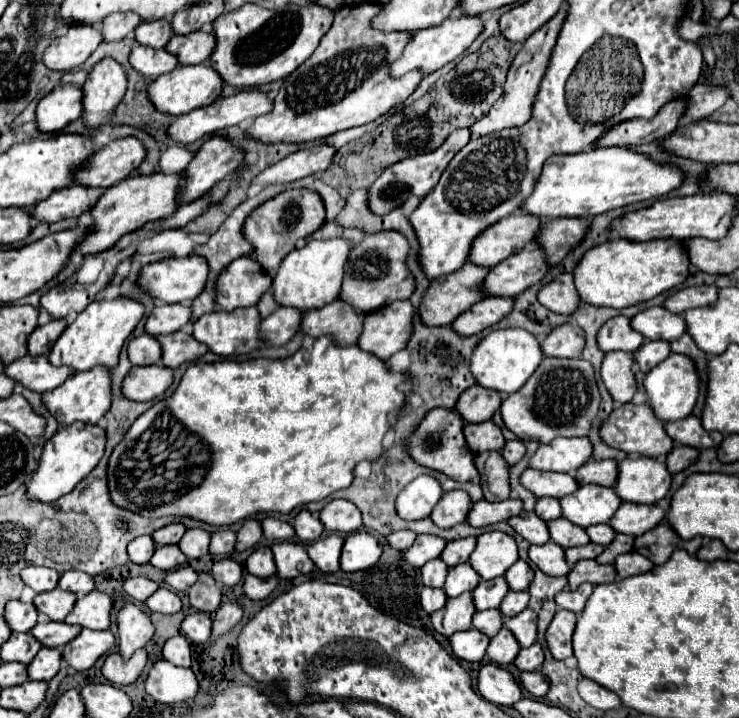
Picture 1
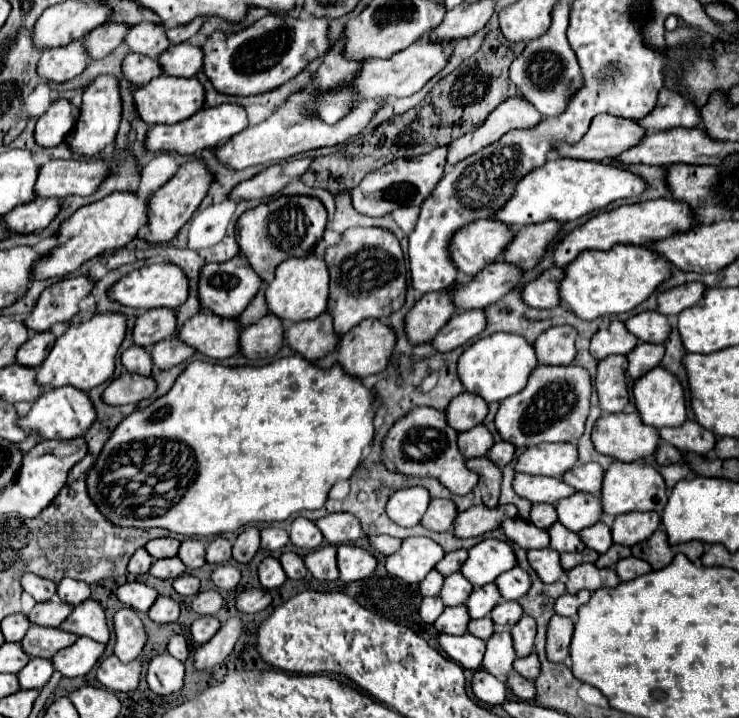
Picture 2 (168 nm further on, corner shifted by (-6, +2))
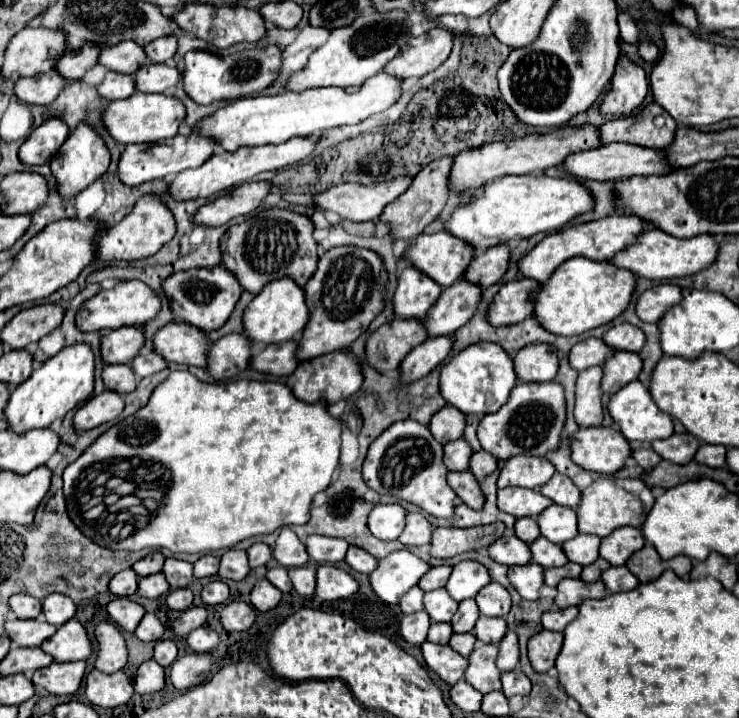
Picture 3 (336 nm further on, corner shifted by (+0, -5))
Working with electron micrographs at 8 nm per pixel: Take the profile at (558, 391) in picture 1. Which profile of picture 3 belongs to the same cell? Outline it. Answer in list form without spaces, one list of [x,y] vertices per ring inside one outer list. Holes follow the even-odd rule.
[[[556,381],[548,383],[518,383],[506,405],[496,413],[484,415],[478,427],[478,439],[482,449],[496,459],[510,459],[514,455],[538,455],[544,457],[562,445],[562,429],[566,425],[566,399],[564,387]]]

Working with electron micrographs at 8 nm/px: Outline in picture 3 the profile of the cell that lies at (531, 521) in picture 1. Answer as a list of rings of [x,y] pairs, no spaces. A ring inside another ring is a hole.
[[[500,537],[490,545],[490,557],[504,565],[524,565],[532,561],[530,545],[522,539],[512,537]]]

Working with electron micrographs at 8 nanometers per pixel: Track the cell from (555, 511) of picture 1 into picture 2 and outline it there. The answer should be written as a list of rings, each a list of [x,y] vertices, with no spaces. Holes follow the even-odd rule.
[[[534,504],[530,510],[530,522],[538,528],[550,528],[556,522],[556,512],[554,506],[546,504]]]

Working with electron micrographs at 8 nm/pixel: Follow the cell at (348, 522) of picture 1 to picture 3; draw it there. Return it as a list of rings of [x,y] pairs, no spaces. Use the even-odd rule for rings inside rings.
[[[308,535],[306,549],[312,561],[316,563],[338,563],[344,559],[348,541],[346,539],[332,539],[326,535]]]

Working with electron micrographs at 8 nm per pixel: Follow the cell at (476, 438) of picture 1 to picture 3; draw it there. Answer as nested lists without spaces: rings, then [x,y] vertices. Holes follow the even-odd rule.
[[[456,439],[444,445],[444,463],[450,471],[466,471],[468,469],[468,459],[472,457],[472,447],[468,445],[468,441]]]

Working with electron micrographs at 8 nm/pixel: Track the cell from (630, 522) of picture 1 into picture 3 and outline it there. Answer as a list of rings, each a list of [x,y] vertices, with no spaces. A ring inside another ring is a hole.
[[[618,527],[612,531],[608,539],[602,539],[600,557],[604,557],[610,565],[624,565],[628,557],[646,545],[640,527]]]

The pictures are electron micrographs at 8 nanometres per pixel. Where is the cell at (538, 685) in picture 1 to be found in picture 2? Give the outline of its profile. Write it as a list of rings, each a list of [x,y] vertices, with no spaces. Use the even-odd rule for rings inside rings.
[[[514,672],[508,674],[506,686],[508,686],[508,690],[510,690],[518,700],[530,702],[530,700],[534,698],[534,682],[522,680],[522,676],[518,676],[518,674],[514,674]]]

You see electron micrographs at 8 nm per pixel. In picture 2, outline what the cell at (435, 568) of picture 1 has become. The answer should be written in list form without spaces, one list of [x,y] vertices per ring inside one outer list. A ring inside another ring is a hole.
[[[432,570],[422,582],[420,582],[420,594],[422,596],[438,596],[440,588],[442,588],[442,580],[444,576],[440,576],[436,570]]]

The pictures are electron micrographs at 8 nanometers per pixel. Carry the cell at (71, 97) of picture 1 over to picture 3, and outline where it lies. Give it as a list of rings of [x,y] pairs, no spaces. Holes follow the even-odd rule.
[[[46,119],[40,127],[36,127],[24,145],[20,147],[20,161],[26,165],[42,165],[58,153],[62,143],[68,137],[68,127],[60,123],[60,119]]]

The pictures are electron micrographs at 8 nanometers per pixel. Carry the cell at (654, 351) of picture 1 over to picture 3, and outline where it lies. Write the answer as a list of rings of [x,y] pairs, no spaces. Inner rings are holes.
[[[616,351],[606,363],[604,363],[604,383],[602,391],[616,393],[634,379],[638,379],[642,371],[642,359],[638,353],[630,351]]]

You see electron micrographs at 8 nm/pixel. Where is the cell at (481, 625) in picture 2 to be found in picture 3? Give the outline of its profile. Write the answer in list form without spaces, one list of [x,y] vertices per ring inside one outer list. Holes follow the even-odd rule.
[[[454,633],[450,639],[450,647],[466,657],[474,651],[474,643],[476,643],[476,637],[472,633]]]

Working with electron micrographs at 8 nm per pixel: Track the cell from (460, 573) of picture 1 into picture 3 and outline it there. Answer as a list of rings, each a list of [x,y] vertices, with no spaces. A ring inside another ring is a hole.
[[[440,587],[424,595],[424,611],[432,621],[452,621],[454,613],[458,611],[458,603],[448,597],[446,587]]]

